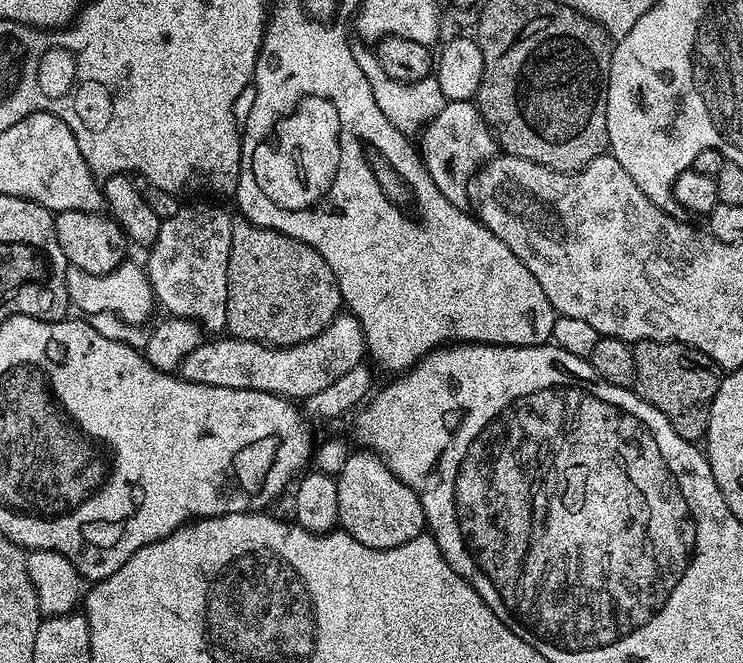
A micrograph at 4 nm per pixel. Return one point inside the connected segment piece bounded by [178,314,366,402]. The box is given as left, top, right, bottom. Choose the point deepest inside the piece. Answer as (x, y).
(296, 372)

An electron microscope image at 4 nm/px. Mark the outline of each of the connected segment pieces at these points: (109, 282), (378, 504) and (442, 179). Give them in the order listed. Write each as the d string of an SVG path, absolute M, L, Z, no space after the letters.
M123 262L116 269L110 270L105 275L90 274L86 270L69 266L66 270L66 290L68 302L77 313L88 318L95 318L98 314L109 312L128 324L147 325L152 311L158 308L155 292L148 273L143 267L136 264Z
M353 451L336 477L339 527L349 532L362 546L393 548L422 535L426 528L422 502L414 490L392 473L374 452Z
M472 100L447 101L438 116L424 125L420 138L418 148L430 178L434 178L434 186L438 186L440 193L446 194L451 207L467 209L470 204L470 185L476 173L498 152L496 137L475 103Z

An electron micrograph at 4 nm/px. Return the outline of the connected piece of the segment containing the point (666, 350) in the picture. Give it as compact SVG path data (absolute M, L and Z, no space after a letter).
M637 340L632 353L636 367L636 395L666 414L682 438L703 441L710 422L712 399L714 394L718 394L722 379L722 369L697 348L679 344L677 340Z

